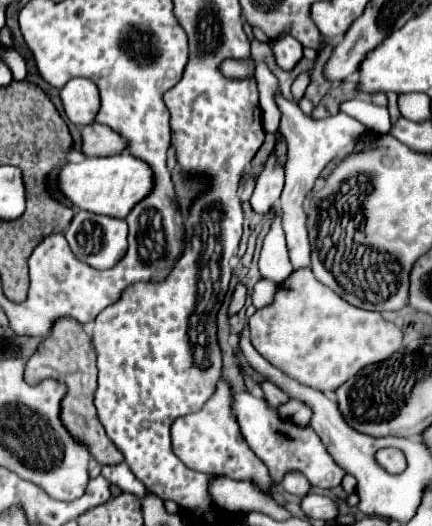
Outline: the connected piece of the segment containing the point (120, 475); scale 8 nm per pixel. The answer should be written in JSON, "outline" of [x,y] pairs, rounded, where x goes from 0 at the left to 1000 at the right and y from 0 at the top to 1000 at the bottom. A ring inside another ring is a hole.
{"outline":[[[273,880],[273,884],[241,884],[236,888],[236,903],[269,926],[278,926],[287,937],[306,937],[324,949],[338,945],[338,926],[306,907],[306,895],[296,892],[292,880]]]}

